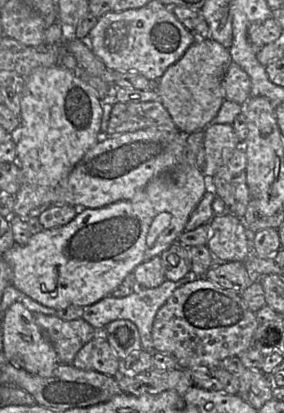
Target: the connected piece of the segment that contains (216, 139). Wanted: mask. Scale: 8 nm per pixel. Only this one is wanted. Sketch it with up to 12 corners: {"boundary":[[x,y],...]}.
{"boundary":[[231,124],[204,129],[204,176],[214,176],[241,147]]}

